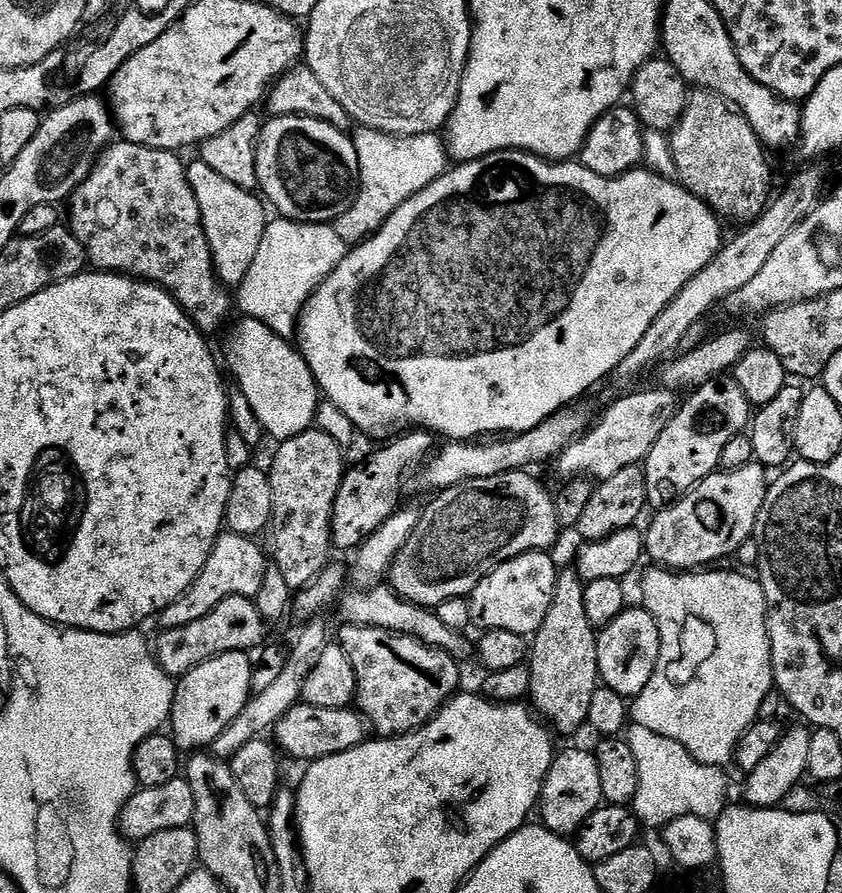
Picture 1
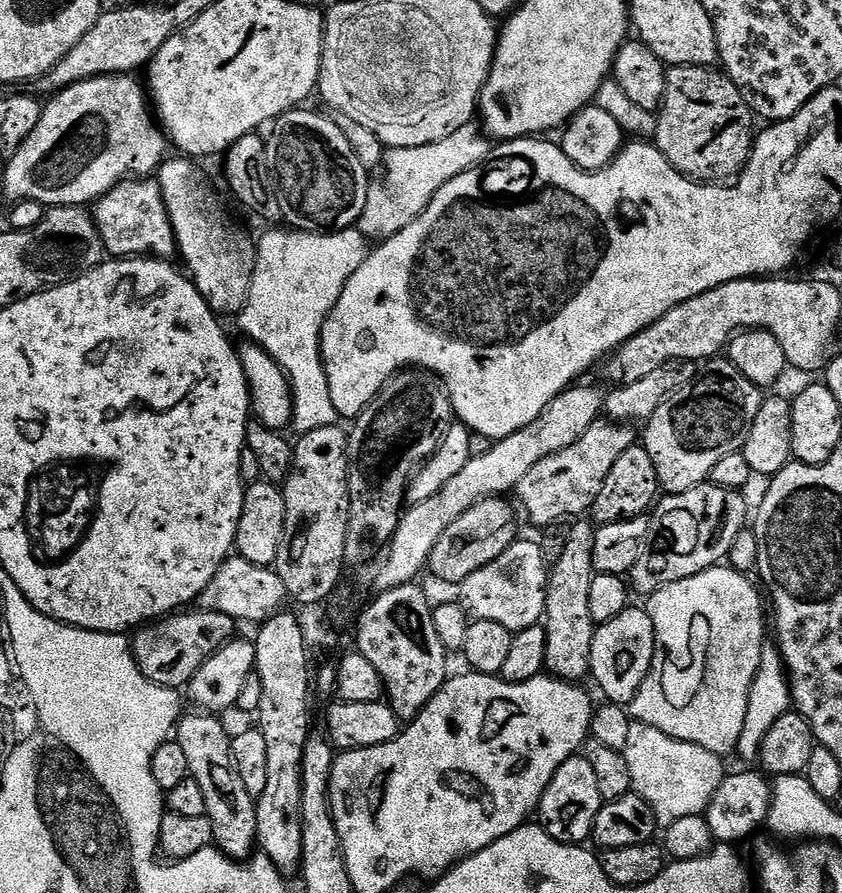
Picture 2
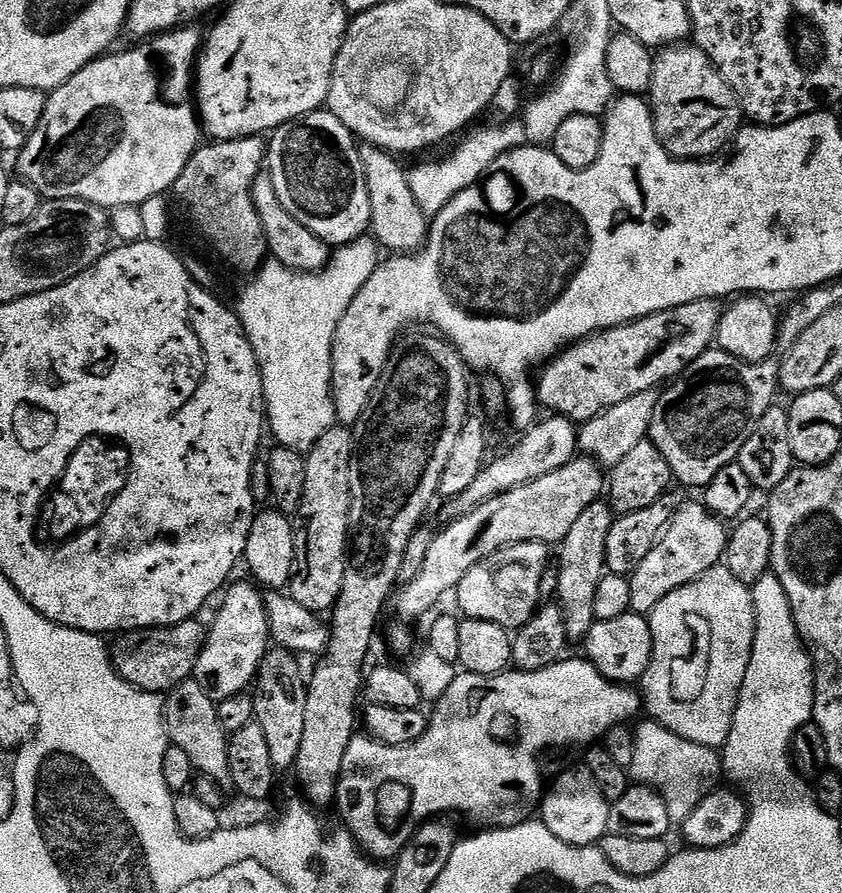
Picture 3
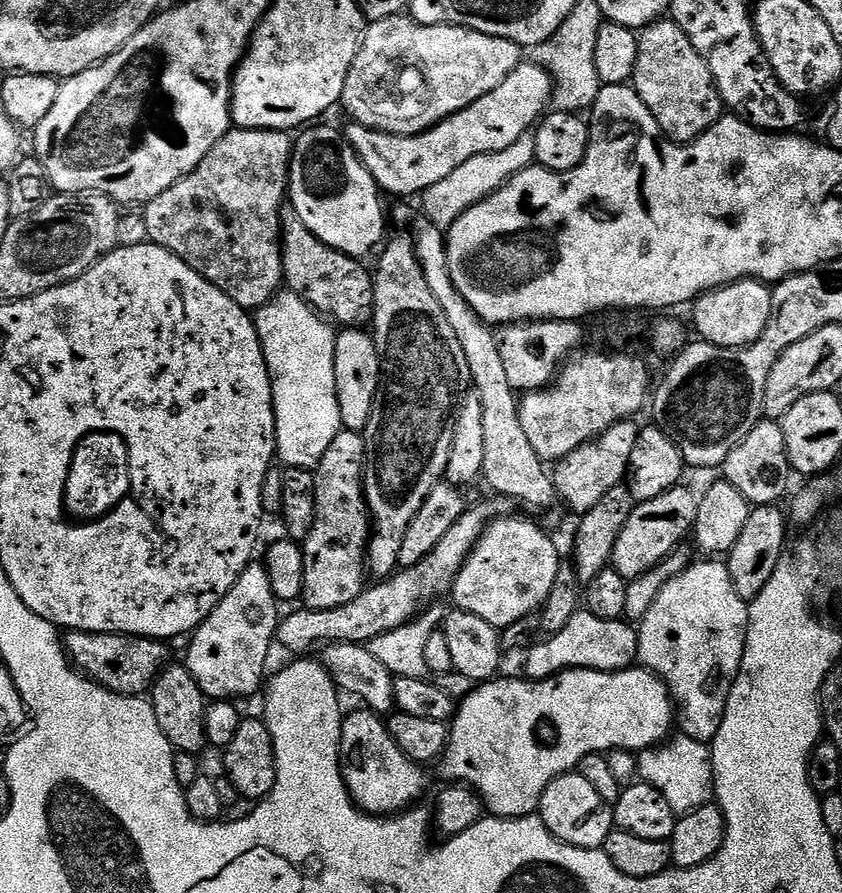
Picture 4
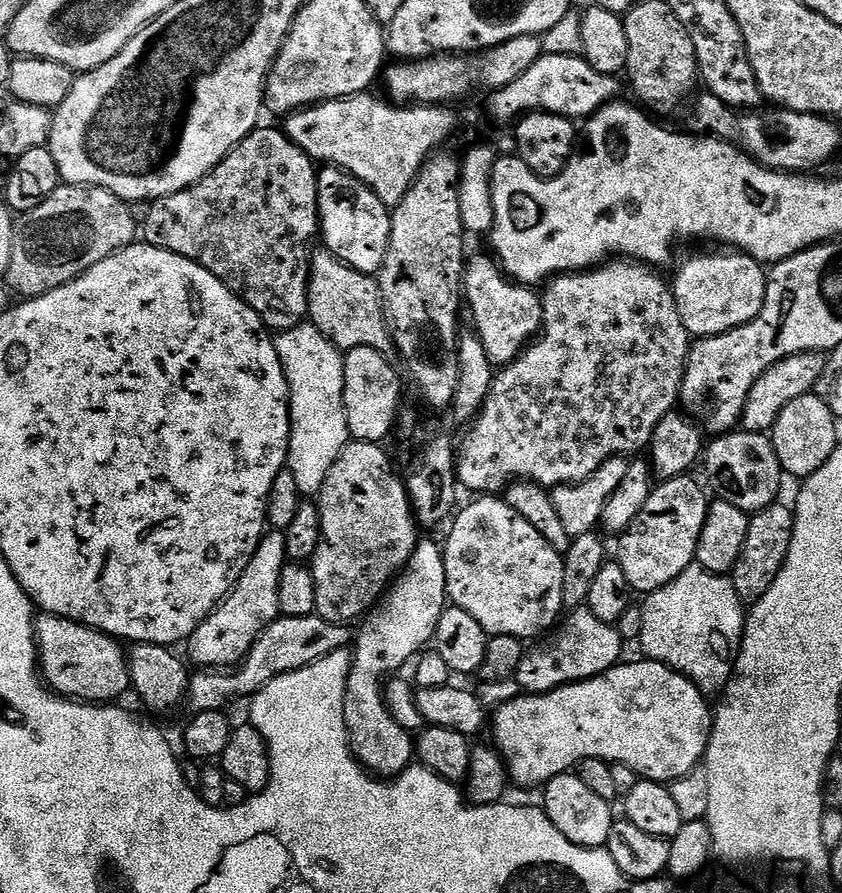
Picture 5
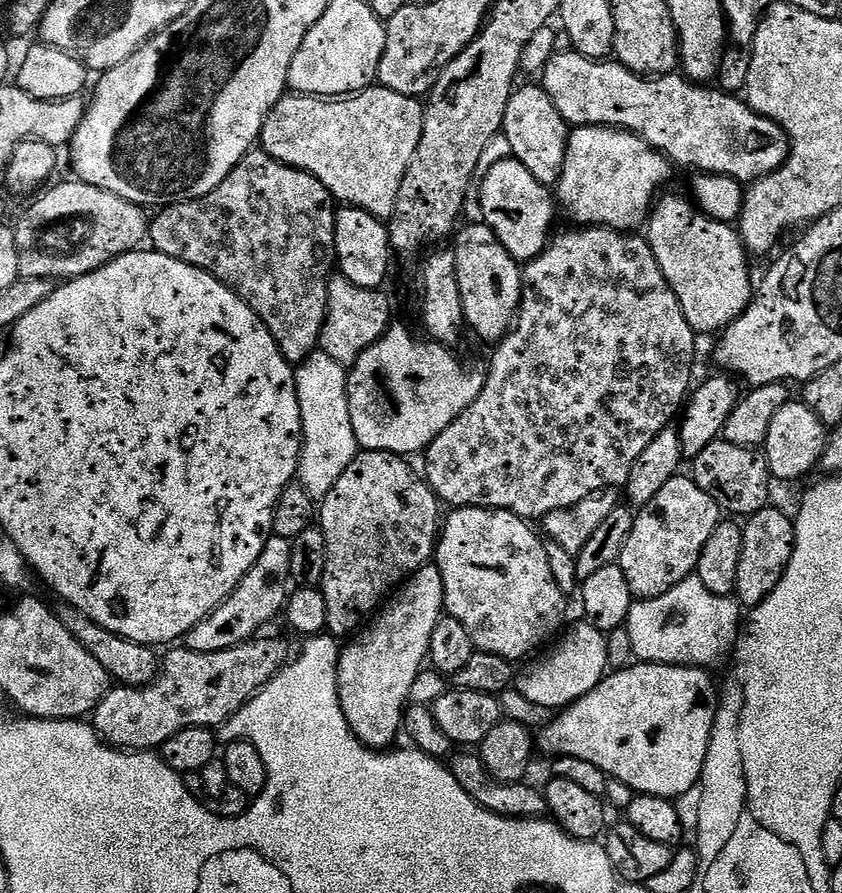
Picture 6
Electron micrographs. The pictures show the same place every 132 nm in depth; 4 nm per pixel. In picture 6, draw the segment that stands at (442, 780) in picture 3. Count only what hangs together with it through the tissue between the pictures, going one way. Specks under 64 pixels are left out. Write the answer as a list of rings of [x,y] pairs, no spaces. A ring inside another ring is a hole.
[[[429,562],[418,569],[414,575],[409,576],[402,585],[402,591],[404,593],[388,609],[385,607],[367,627],[357,631],[351,637],[348,643],[352,644],[345,643],[343,645],[340,653],[340,665],[336,671],[336,685],[340,691],[342,714],[353,734],[367,748],[373,750],[391,749],[395,745],[392,743],[395,742],[396,735],[398,737],[401,735],[406,698],[410,694],[410,686],[414,686],[414,678],[425,667],[434,626],[438,626],[444,612],[442,574],[435,563]],[[636,662],[627,668],[609,671],[608,675],[604,677],[604,681],[594,690],[590,690],[590,694],[578,698],[559,714],[556,714],[549,725],[539,729],[539,751],[541,748],[541,750],[548,755],[548,758],[558,756],[582,758],[582,762],[590,762],[592,765],[598,766],[598,770],[602,770],[609,778],[617,780],[618,782],[626,782],[626,786],[630,786],[633,793],[636,794],[667,796],[669,798],[686,794],[686,790],[690,790],[691,787],[699,785],[700,783],[700,775],[704,773],[706,754],[708,753],[710,742],[712,741],[712,731],[714,730],[714,722],[716,721],[718,684],[712,681],[712,676],[708,672],[711,671],[705,670],[704,668],[685,668],[675,664],[645,664],[643,662]]]

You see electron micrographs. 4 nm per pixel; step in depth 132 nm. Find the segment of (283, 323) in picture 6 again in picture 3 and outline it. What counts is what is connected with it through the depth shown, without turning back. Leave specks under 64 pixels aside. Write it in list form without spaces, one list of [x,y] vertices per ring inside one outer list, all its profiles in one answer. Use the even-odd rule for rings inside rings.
[[[260,136],[208,142],[196,149],[190,162],[186,162],[186,170],[182,170],[170,189],[193,230],[212,247],[213,254],[226,267],[236,272],[255,274],[269,259],[268,239],[252,197],[252,187],[265,164],[266,144]]]

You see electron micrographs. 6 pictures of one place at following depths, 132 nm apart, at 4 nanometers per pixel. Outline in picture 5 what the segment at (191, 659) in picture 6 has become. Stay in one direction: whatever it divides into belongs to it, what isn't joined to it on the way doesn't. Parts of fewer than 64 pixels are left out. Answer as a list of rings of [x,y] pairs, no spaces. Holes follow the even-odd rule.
[[[315,614],[310,616],[280,616],[260,635],[248,655],[235,665],[234,673],[228,670],[200,670],[191,677],[187,699],[192,700],[192,712],[221,711],[236,695],[251,698],[262,691],[274,678],[302,670],[339,648],[353,643],[354,632],[343,624],[331,624]]]

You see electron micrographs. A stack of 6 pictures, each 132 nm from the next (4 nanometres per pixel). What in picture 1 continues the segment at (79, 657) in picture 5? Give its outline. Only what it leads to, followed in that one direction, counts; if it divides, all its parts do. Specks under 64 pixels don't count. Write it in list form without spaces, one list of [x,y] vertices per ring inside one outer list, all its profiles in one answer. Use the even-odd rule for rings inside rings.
[[[231,596],[218,602],[218,606],[214,606],[214,610],[206,614],[206,618],[198,618],[198,622],[163,629],[159,633],[161,636],[157,638],[156,644],[154,640],[154,655],[168,676],[179,678],[194,670],[194,666],[215,656],[227,652],[251,653],[252,648],[259,649],[266,640],[264,628],[266,622],[260,617],[260,611],[256,609],[255,599],[247,596]]]

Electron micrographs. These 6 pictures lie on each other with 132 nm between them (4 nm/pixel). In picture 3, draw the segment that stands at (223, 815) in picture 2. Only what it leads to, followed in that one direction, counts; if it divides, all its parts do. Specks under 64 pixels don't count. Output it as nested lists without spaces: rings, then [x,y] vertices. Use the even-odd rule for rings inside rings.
[[[195,678],[183,680],[163,697],[164,729],[168,731],[171,747],[186,750],[190,762],[194,762],[197,773],[214,778],[218,786],[225,790],[232,788],[230,778],[230,754],[228,753],[229,733],[224,731],[219,721],[217,701],[202,690],[202,686]]]

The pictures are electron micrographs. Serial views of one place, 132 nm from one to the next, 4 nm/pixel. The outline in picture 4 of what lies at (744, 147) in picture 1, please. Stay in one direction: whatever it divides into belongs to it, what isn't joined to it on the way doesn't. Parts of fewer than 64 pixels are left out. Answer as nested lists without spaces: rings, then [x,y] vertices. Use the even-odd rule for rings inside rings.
[[[661,18],[639,33],[638,62],[634,66],[631,87],[646,102],[658,122],[661,133],[675,144],[690,144],[703,136],[710,126],[725,115],[724,99],[710,74],[710,66],[694,50],[690,38],[671,18]]]

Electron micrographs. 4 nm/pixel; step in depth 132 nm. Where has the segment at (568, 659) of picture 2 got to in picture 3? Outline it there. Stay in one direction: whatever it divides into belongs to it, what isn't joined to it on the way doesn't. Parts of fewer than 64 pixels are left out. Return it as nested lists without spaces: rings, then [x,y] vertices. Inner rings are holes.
[[[597,502],[586,506],[586,510],[582,510],[582,514],[574,521],[570,534],[566,534],[566,538],[558,545],[560,560],[554,600],[562,610],[569,641],[583,641],[597,621],[594,614],[594,594],[598,590],[598,582],[602,582],[606,574],[606,534],[610,534],[613,519],[614,513],[607,503]]]

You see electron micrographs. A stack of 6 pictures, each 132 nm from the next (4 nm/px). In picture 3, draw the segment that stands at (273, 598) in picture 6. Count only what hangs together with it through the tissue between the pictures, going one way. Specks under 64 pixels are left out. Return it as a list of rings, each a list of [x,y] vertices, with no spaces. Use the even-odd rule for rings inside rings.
[[[233,583],[223,593],[224,601],[216,612],[212,628],[210,624],[207,629],[204,649],[196,663],[194,678],[202,686],[202,690],[206,690],[206,694],[210,694],[210,698],[217,702],[243,693],[255,681],[260,663],[270,650],[264,596],[255,583],[247,583]]]

